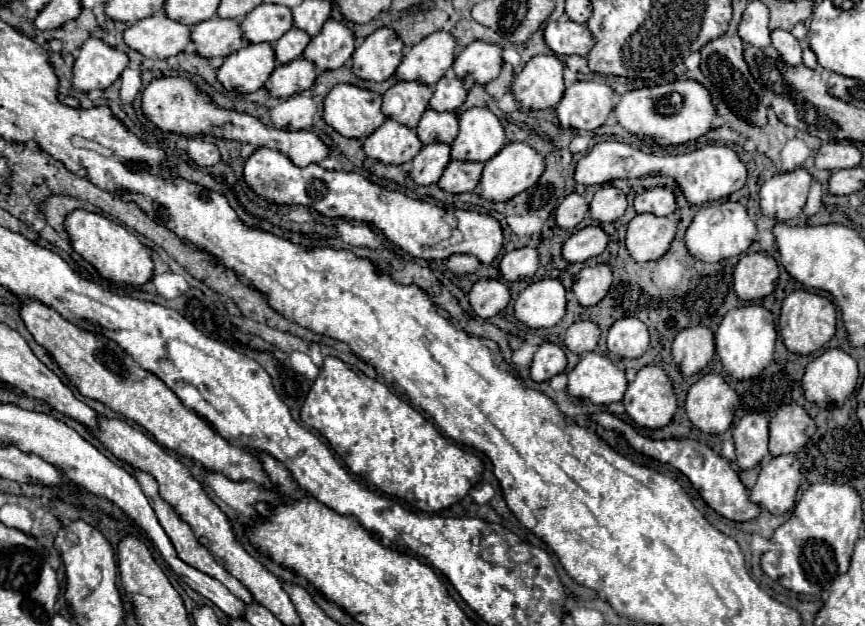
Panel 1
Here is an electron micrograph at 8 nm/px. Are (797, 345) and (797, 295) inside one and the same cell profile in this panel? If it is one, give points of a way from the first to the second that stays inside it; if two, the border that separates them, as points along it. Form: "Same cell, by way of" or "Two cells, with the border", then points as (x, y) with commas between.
Same cell, by way of (794, 325)

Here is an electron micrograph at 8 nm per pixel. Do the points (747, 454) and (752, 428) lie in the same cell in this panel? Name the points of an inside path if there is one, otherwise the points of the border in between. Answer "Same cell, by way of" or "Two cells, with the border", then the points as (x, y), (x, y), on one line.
Same cell, by way of (751, 441)

